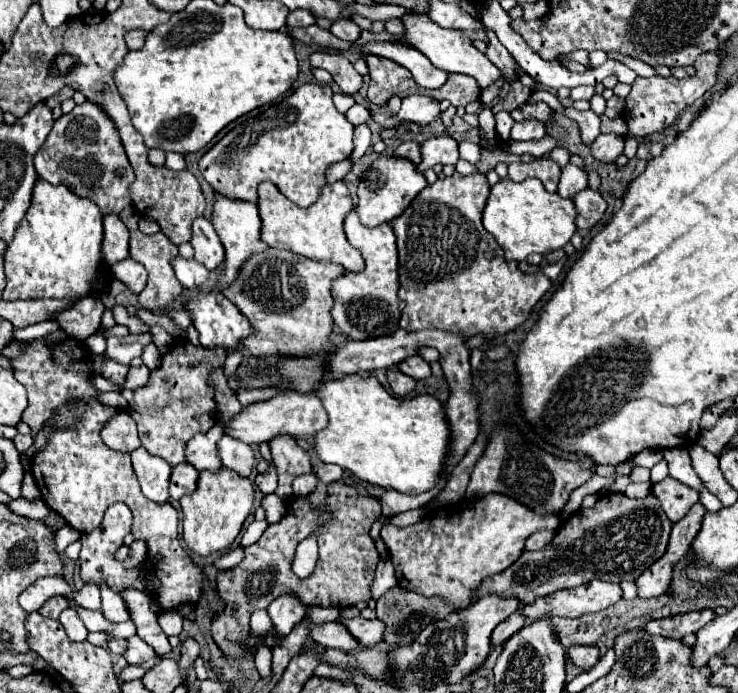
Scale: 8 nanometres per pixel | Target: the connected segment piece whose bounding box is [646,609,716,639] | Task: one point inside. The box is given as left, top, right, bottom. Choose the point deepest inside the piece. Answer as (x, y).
(679, 626)

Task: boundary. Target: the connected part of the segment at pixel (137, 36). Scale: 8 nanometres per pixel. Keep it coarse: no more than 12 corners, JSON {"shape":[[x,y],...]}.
{"shape":[[132,29],[126,33],[126,47],[140,49],[146,31]]}

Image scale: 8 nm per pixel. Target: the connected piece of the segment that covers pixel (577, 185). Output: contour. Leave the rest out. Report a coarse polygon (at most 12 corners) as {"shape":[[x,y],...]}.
{"shape":[[572,163],[562,169],[558,195],[572,199],[588,187],[586,171]]}

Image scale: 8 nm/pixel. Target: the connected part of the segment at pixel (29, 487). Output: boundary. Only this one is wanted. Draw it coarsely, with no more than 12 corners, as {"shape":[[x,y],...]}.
{"shape":[[24,471],[22,497],[40,499],[40,489],[30,471]]}

